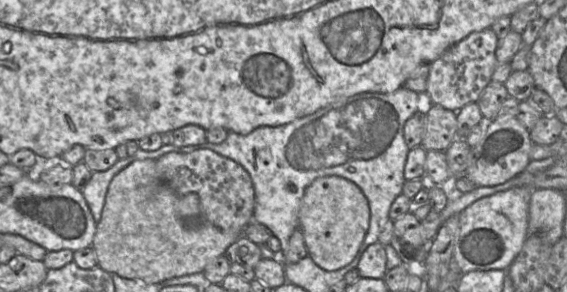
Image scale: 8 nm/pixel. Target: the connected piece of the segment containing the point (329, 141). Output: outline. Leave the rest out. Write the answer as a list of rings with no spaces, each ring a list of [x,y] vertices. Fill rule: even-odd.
[[[401,87],[390,93],[360,93],[349,98],[341,98],[313,114],[280,126],[263,126],[247,135],[229,132],[220,144],[205,142],[199,145],[176,147],[163,145],[155,151],[138,149],[136,153],[118,161],[105,171],[92,172],[91,178],[82,190],[82,194],[91,211],[94,221],[101,219],[109,184],[120,170],[136,160],[158,159],[166,153],[190,153],[199,149],[209,149],[234,160],[251,176],[256,188],[257,204],[253,221],[268,227],[281,243],[281,251],[287,249],[289,239],[299,227],[299,210],[305,189],[317,178],[340,176],[354,182],[366,196],[370,207],[370,225],[358,252],[365,252],[368,246],[376,243],[384,224],[390,220],[389,211],[394,200],[402,193],[406,181],[404,168],[409,148],[404,139],[406,121],[423,106],[424,97]]]

